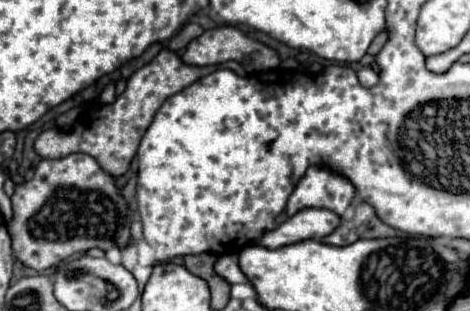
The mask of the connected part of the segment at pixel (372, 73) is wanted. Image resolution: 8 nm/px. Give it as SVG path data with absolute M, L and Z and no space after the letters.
M366 66L358 71L358 80L364 86L376 86L378 80L380 80L380 76L376 74L376 71L371 66Z

